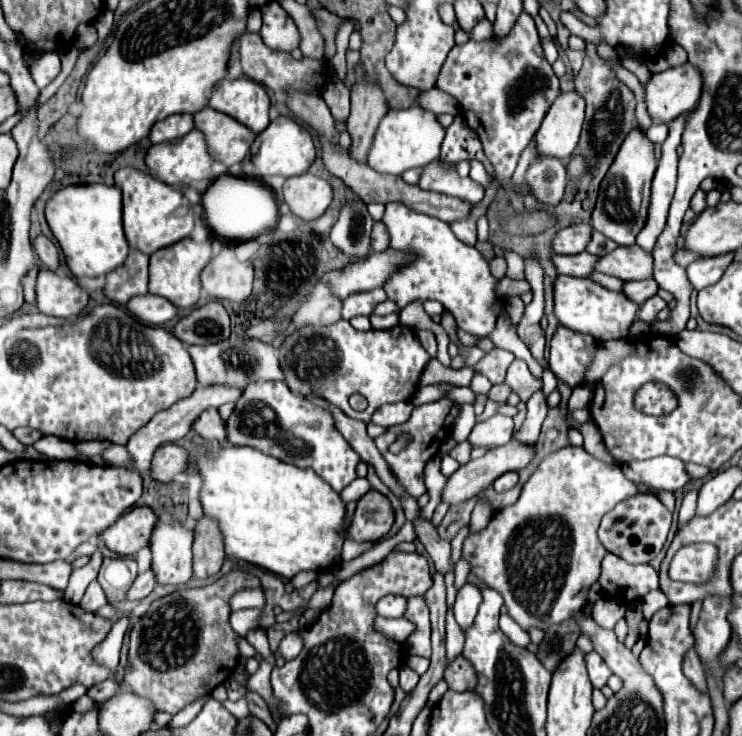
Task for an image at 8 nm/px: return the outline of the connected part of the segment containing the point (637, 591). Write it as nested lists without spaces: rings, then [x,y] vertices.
[[[607,553],[597,583],[607,599],[629,605],[643,599],[649,591],[659,589],[659,575],[651,565],[631,565],[617,555]]]

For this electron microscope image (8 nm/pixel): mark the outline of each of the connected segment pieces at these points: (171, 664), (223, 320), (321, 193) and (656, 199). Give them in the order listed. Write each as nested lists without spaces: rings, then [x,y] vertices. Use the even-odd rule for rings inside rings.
[[[231,571],[217,579],[215,583],[201,589],[179,589],[167,597],[151,603],[149,611],[133,625],[131,643],[129,643],[129,665],[123,677],[123,687],[135,695],[149,699],[157,711],[179,713],[185,705],[193,703],[199,697],[211,693],[219,683],[229,679],[235,673],[239,663],[239,651],[235,645],[237,633],[229,625],[229,597],[247,587],[259,587],[259,579],[247,571]]]
[[[209,301],[203,307],[193,309],[173,329],[175,337],[185,345],[209,345],[229,339],[229,315],[221,303]]]
[[[303,173],[285,181],[283,199],[297,217],[301,217],[303,221],[313,221],[321,217],[331,205],[333,189],[329,181],[311,173]]]
[[[691,111],[679,115],[679,119],[669,123],[669,135],[661,143],[661,159],[657,165],[657,173],[653,177],[647,227],[643,229],[643,233],[637,235],[637,245],[641,249],[647,249],[649,253],[655,249],[655,243],[665,229],[667,211],[669,211],[671,195],[675,191],[675,181],[677,181],[677,151],[675,149],[681,143],[681,135],[689,115]]]

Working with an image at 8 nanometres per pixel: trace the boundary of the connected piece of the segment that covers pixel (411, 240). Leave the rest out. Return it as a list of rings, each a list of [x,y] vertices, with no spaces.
[[[387,203],[381,221],[389,229],[391,247],[419,251],[419,263],[415,263],[415,267],[399,271],[399,275],[393,275],[389,283],[385,283],[385,291],[397,309],[401,311],[415,301],[439,301],[453,313],[459,329],[475,337],[491,335],[495,329],[491,303],[495,301],[497,279],[489,273],[489,265],[481,253],[475,247],[461,243],[447,223],[417,213],[403,203]]]

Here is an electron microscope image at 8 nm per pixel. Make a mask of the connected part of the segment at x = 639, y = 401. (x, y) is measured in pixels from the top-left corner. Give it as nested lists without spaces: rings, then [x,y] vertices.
[[[647,383],[635,395],[635,407],[647,415],[661,416],[671,413],[678,405],[677,397],[661,383]]]

